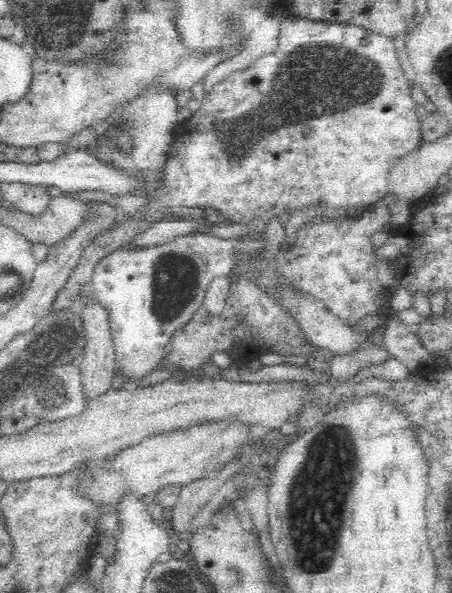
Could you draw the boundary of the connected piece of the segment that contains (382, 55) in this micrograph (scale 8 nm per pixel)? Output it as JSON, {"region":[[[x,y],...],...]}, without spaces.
{"region":[[[295,16],[282,19],[278,43],[276,43],[276,47],[272,51],[262,53],[246,69],[232,71],[222,81],[218,81],[218,83],[214,83],[210,87],[210,93],[200,101],[198,110],[189,115],[186,120],[186,127],[193,132],[174,133],[175,138],[171,143],[168,161],[166,161],[164,167],[164,171],[166,171],[166,187],[162,187],[160,191],[152,194],[152,201],[138,209],[132,216],[122,216],[120,219],[122,223],[119,226],[95,236],[82,251],[76,267],[74,267],[68,281],[64,284],[64,289],[62,289],[61,293],[58,293],[53,307],[64,309],[64,307],[71,308],[75,306],[74,302],[79,295],[80,285],[91,281],[96,264],[105,255],[112,253],[116,247],[120,247],[122,243],[128,243],[134,235],[138,235],[138,233],[144,232],[154,223],[164,220],[165,218],[162,219],[163,215],[168,216],[166,213],[161,213],[164,209],[179,206],[200,208],[211,206],[213,209],[218,209],[229,223],[250,223],[255,218],[261,218],[268,224],[274,216],[279,218],[283,211],[291,213],[298,207],[310,205],[310,203],[316,203],[316,201],[323,201],[323,203],[327,203],[332,207],[360,207],[360,205],[380,202],[387,196],[387,178],[391,164],[397,158],[402,158],[405,154],[410,153],[418,145],[422,127],[422,122],[418,118],[418,105],[412,99],[411,89],[404,76],[401,63],[398,62],[393,42],[393,38],[370,32],[365,27],[352,24],[312,21],[311,19],[302,19]]]}

